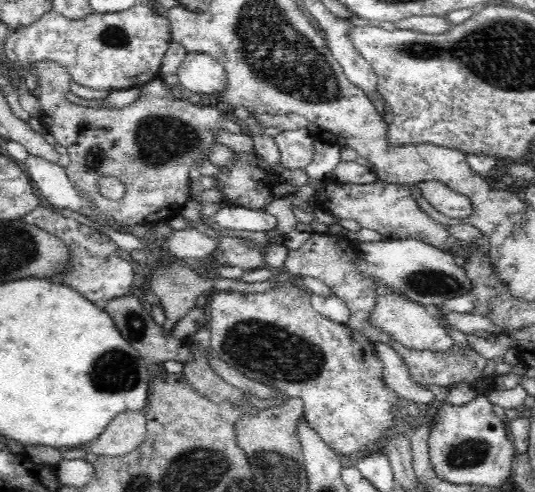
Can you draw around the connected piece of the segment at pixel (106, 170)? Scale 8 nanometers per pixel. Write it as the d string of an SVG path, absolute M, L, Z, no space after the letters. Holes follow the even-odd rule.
M45 61L34 65L33 72L38 78L36 96L40 101L40 119L43 122L43 126L46 128L46 132L54 136L59 149L67 152L67 154L71 158L70 164L68 164L68 166L64 166L64 170L65 173L68 175L68 178L73 182L74 186L80 188L80 191L82 191L82 193L86 193L86 195L88 195L88 198L90 198L91 200L91 204L93 204L93 208L95 208L95 210L97 210L99 214L105 214L105 216L109 216L109 218L112 218L112 220L115 220L116 222L121 222L121 224L133 225L162 222L162 220L171 219L172 217L176 216L176 214L180 213L182 206L184 206L186 202L192 199L190 187L190 168L192 168L194 164L202 164L204 160L209 160L208 152L210 152L210 148L212 148L214 144L218 144L214 132L216 132L216 130L222 130L222 124L220 123L220 120L222 120L222 116L224 116L223 108L221 108L218 104L214 104L213 106L196 106L194 105L194 103L190 103L190 101L187 100L186 96L181 99L175 99L170 94L169 87L163 82L163 79L160 77L156 77L152 82L143 85L141 87L140 96L136 100L134 100L134 102L132 102L129 106L117 109L113 107L86 107L71 103L70 100L67 100L64 97L66 96L66 93L71 90L70 87L72 82L70 73L64 68L64 66L58 63ZM102 176L113 176L114 178L118 178L118 180L122 181L122 184L124 184L126 188L126 196L124 196L121 201L110 201L110 199L102 196L98 184Z

